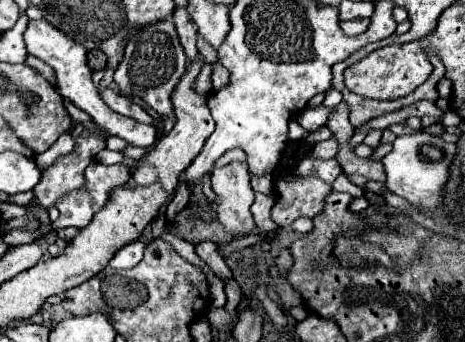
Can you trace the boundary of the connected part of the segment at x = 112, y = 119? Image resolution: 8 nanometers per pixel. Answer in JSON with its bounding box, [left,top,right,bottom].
[24,21,156,147]

